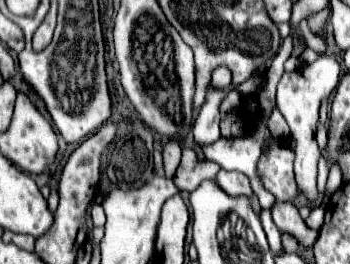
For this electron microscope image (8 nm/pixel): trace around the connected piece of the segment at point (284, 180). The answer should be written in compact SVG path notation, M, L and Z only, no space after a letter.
M273 138L269 144L269 154L259 162L259 176L269 192L281 202L291 202L297 194L293 180L293 152L283 148L285 142Z

